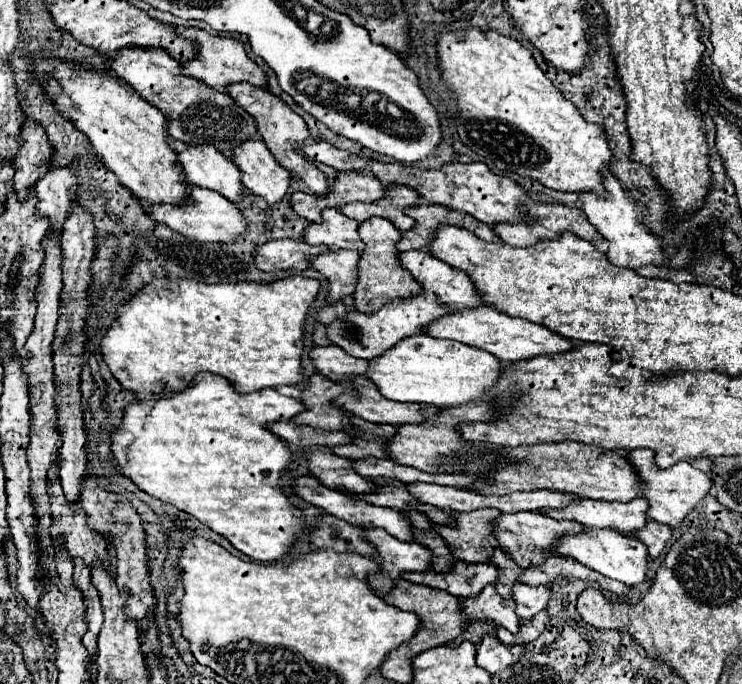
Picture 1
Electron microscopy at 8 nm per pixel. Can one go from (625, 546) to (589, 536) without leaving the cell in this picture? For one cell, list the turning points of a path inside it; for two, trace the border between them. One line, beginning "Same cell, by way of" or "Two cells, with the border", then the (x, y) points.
Same cell, by way of (606, 557)

